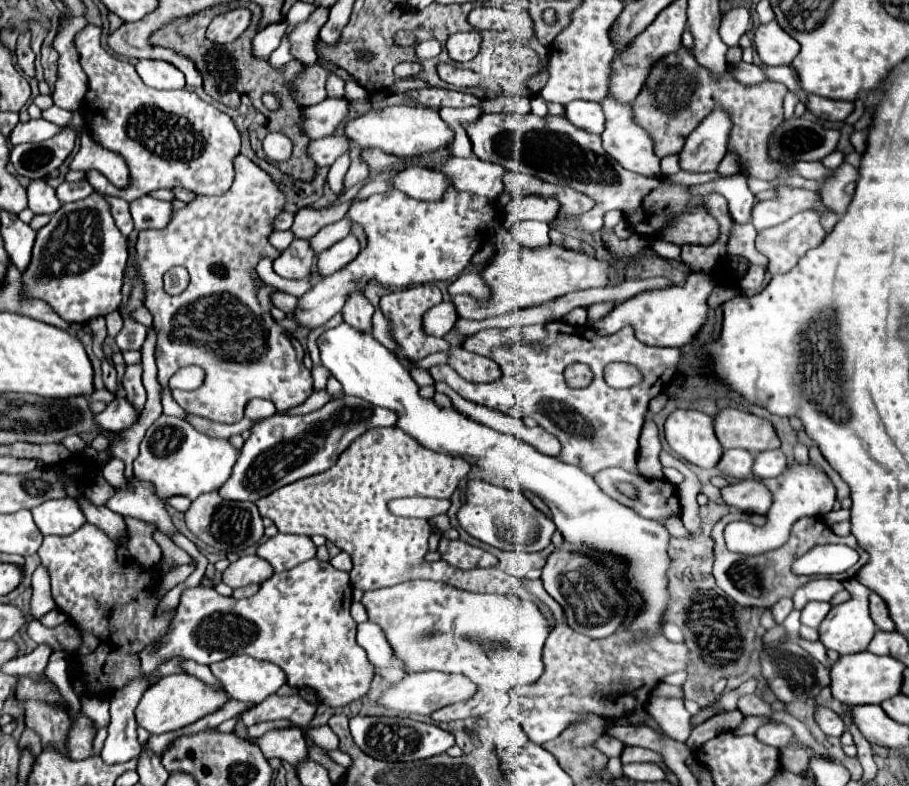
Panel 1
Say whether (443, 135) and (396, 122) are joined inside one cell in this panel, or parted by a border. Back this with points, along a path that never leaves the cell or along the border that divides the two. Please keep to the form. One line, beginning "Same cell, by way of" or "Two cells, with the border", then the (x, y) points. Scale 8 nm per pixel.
Same cell, by way of (419, 131)

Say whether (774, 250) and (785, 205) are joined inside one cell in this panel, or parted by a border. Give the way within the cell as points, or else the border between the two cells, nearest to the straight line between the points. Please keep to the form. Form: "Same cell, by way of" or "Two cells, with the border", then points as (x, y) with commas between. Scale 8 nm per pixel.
Two cells, with the border (758, 232), (781, 225), (782, 223), (784, 223), (784, 221), (791, 219), (794, 215), (797, 215), (801, 212), (815, 211), (819, 216), (821, 216)

